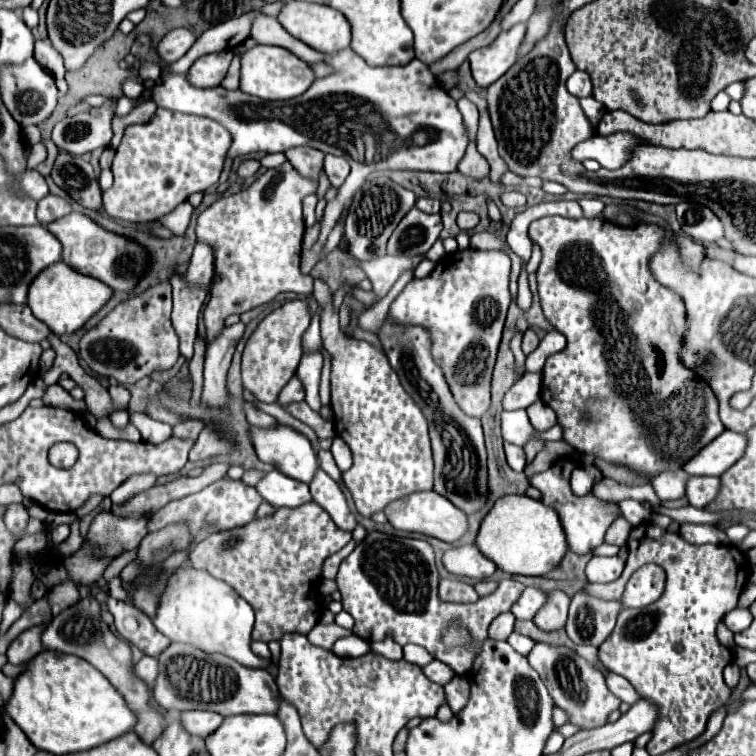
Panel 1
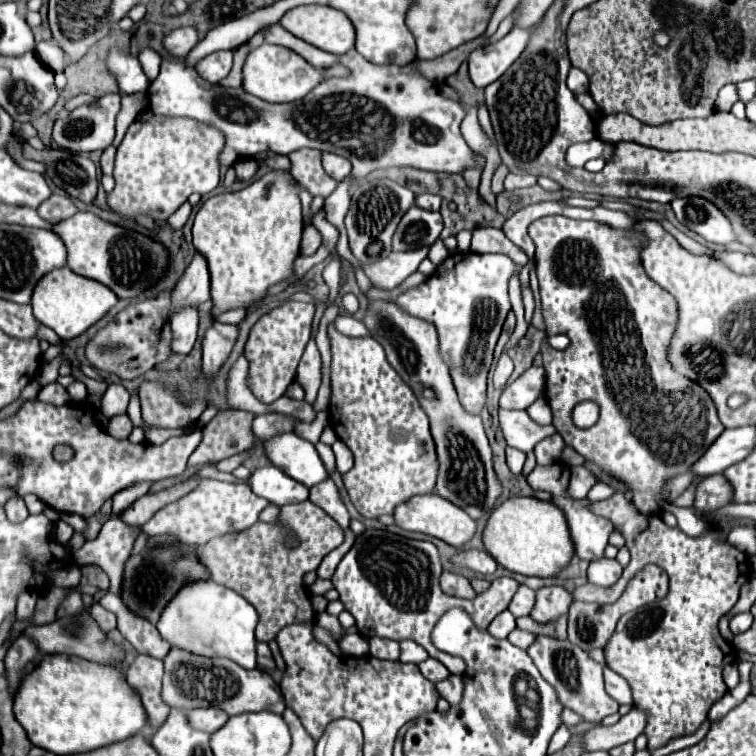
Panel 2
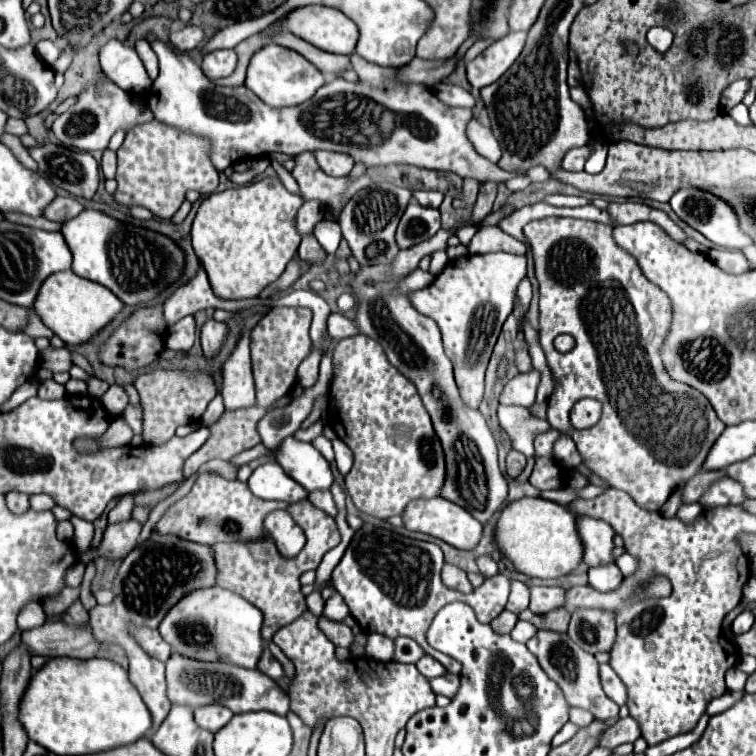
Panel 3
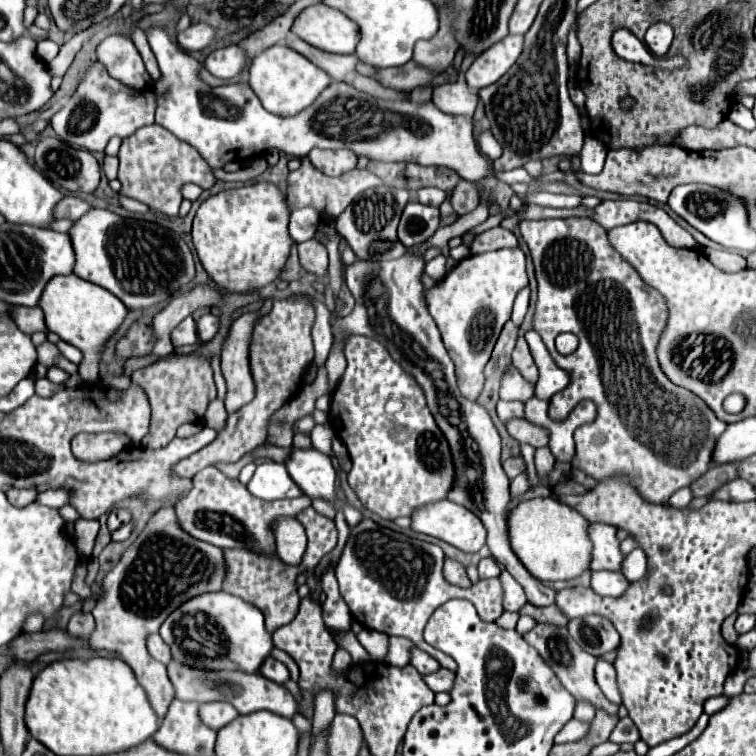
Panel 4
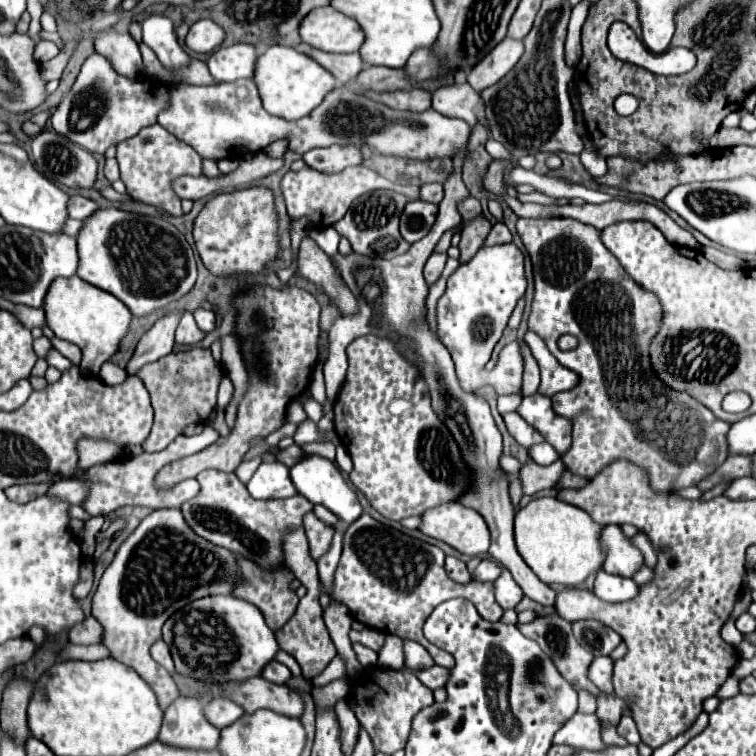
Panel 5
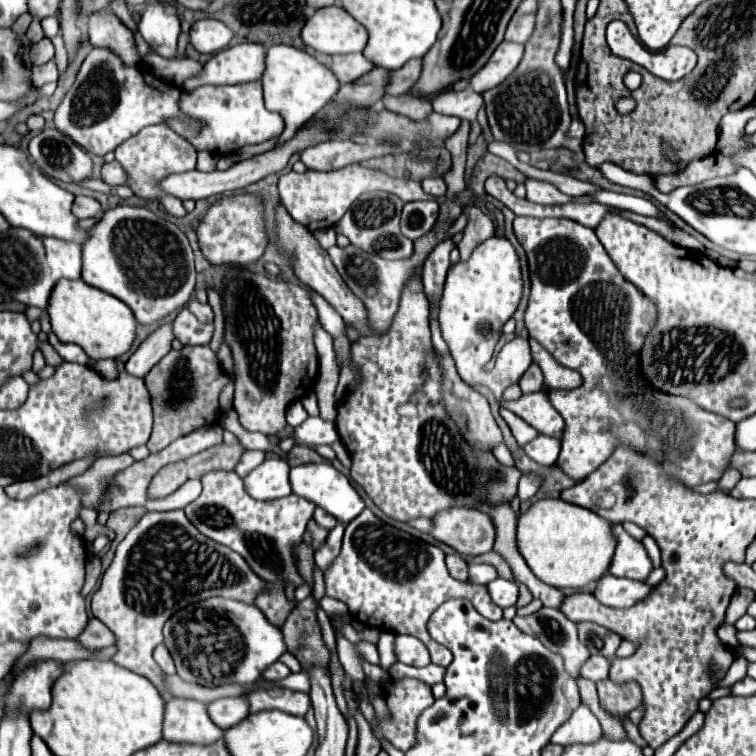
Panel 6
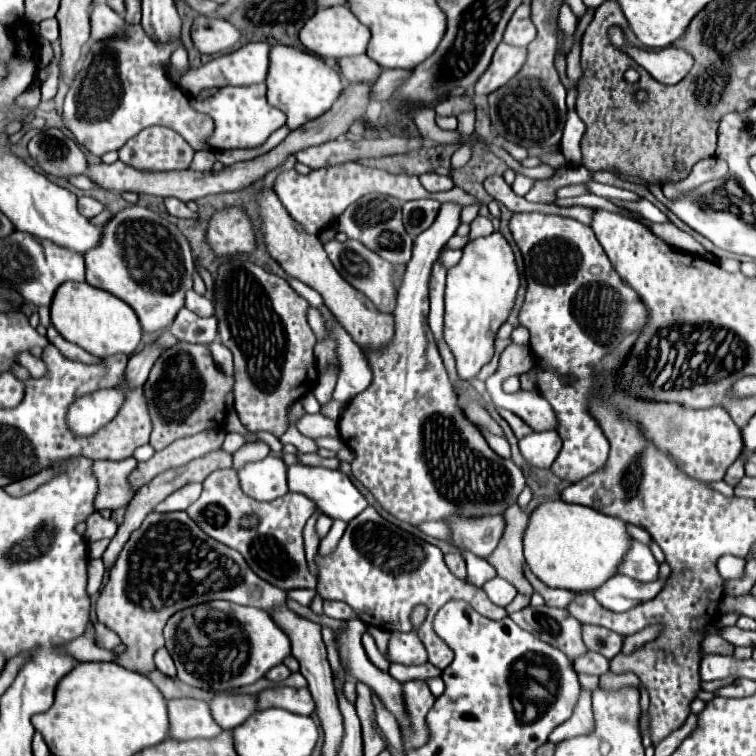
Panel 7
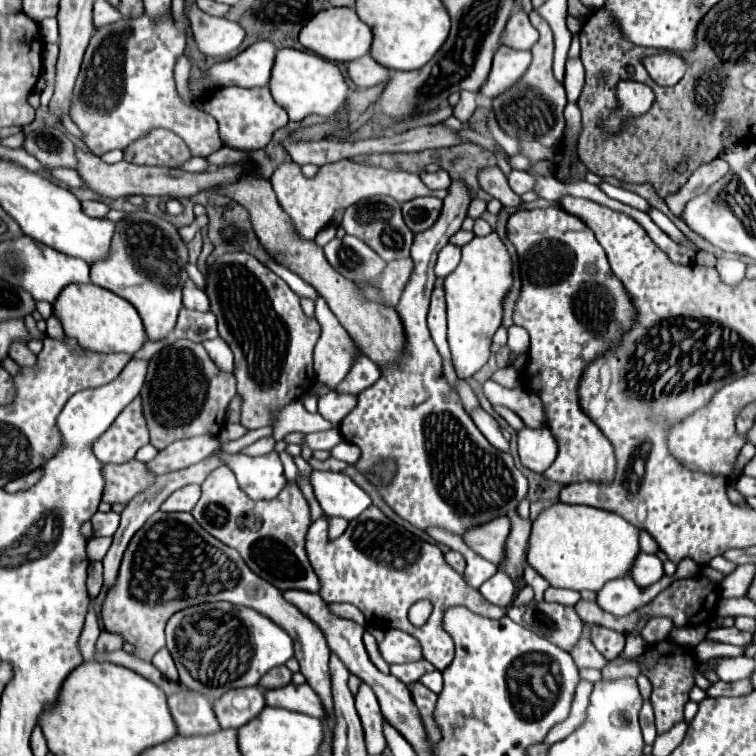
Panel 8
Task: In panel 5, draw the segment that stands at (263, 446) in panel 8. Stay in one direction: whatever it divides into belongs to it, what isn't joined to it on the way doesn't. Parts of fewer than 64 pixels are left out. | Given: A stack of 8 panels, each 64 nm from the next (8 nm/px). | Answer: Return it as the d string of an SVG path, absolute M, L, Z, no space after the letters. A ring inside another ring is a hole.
M254 458L254 460L250 460L250 462L242 462L238 468L236 468L236 476L240 478L240 482L248 482L250 478L252 478L252 474L256 472L256 468L260 466L260 458Z

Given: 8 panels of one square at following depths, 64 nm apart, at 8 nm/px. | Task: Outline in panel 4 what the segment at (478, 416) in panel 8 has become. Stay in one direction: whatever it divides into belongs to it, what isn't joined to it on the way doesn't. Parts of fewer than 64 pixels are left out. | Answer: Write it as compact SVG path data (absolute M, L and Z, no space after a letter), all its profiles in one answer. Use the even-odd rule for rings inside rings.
M510 456L502 466L504 466L504 472L508 474L508 478L512 480L512 478L516 478L518 474L524 472L524 458L522 458L522 456Z

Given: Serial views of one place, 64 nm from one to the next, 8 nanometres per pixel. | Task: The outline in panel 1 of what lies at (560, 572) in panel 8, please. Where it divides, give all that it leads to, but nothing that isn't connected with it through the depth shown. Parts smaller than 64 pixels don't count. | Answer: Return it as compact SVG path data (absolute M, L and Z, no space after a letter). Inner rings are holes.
M518 494L502 496L494 502L492 510L484 516L480 524L476 546L500 570L522 576L542 576L550 572L558 566L568 550L558 514L552 508L544 506L540 500Z

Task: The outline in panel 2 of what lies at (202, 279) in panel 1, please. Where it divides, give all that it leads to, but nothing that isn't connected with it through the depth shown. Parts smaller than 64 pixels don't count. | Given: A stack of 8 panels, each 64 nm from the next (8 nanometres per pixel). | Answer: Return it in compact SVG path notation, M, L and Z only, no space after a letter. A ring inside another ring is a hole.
M196 252L176 288L172 290L172 312L186 306L198 306L206 300L210 300L208 262L204 256L200 256L200 252Z

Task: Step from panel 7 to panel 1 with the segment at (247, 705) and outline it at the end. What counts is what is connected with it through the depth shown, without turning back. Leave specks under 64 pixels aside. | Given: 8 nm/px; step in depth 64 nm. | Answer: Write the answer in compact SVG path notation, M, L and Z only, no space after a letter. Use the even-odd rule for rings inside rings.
M192 710L180 714L180 722L184 724L184 728L188 728L188 732L192 732L194 736L204 736L204 738L212 734L222 724L222 720L224 718L220 714L208 710Z

